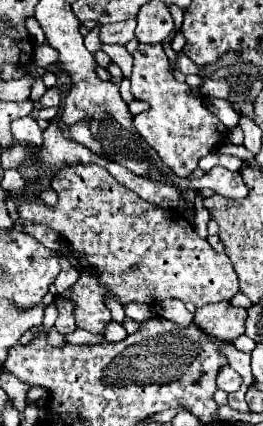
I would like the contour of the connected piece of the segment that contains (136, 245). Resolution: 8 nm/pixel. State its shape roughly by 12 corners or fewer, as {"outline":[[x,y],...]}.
{"outline":[[104,167],[56,171],[56,207],[22,199],[88,261],[58,295],[104,335],[108,297],[200,307],[240,291],[178,211]]}

